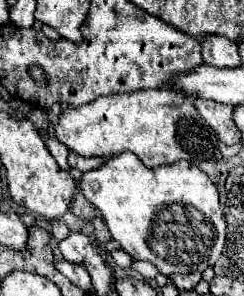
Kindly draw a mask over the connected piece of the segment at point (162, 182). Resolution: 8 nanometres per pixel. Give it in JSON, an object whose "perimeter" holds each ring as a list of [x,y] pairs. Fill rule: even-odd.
{"perimeter":[[[125,151],[107,159],[101,167],[83,173],[81,193],[91,205],[101,211],[111,237],[119,241],[133,259],[153,263],[165,277],[193,271],[201,273],[221,257],[227,223],[219,207],[217,187],[211,183],[207,173],[203,173],[199,165],[191,161],[177,161],[171,165],[159,165],[149,169],[135,155]]]}

